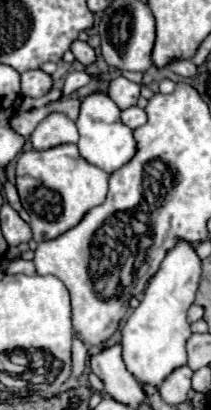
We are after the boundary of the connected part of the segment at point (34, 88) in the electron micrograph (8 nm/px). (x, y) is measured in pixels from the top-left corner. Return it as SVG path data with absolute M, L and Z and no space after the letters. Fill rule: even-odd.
M26 70L22 72L22 96L40 98L48 94L52 88L52 76L42 70Z

